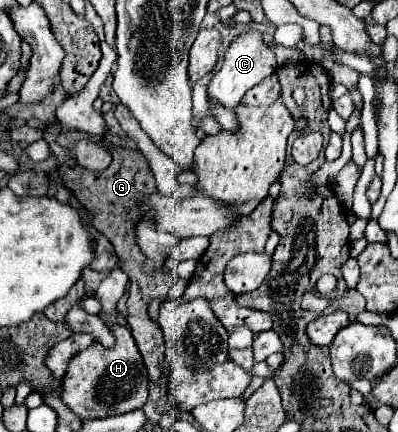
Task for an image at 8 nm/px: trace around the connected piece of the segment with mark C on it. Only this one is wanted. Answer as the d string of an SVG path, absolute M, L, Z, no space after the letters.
M250 29L242 35L238 35L230 47L224 53L224 61L222 67L218 69L216 77L210 81L208 85L208 95L216 101L220 101L226 107L236 107L240 103L240 99L246 95L248 89L252 89L254 85L258 85L262 79L266 79L268 75L272 75L276 71L276 59L274 53L268 49L268 45L262 39L262 33L256 29Z

